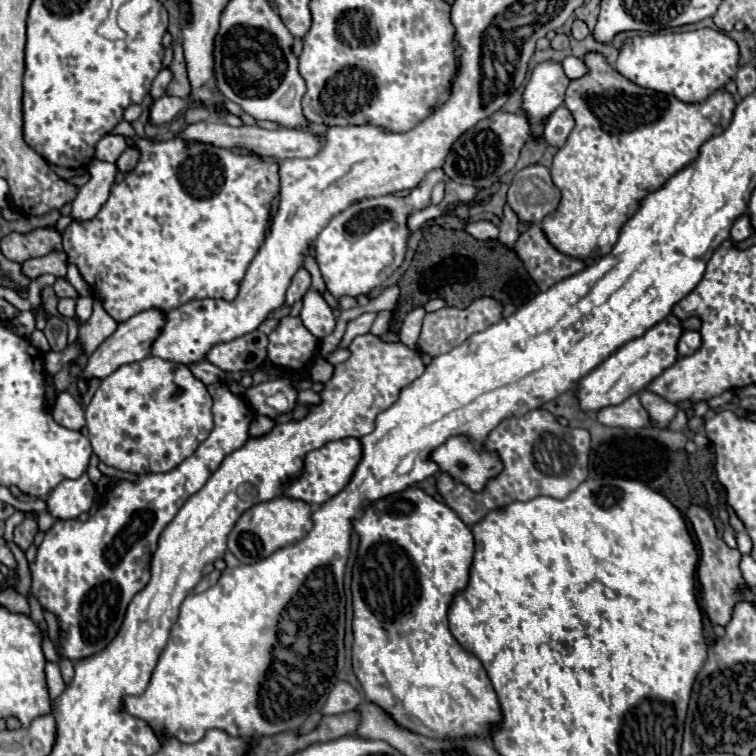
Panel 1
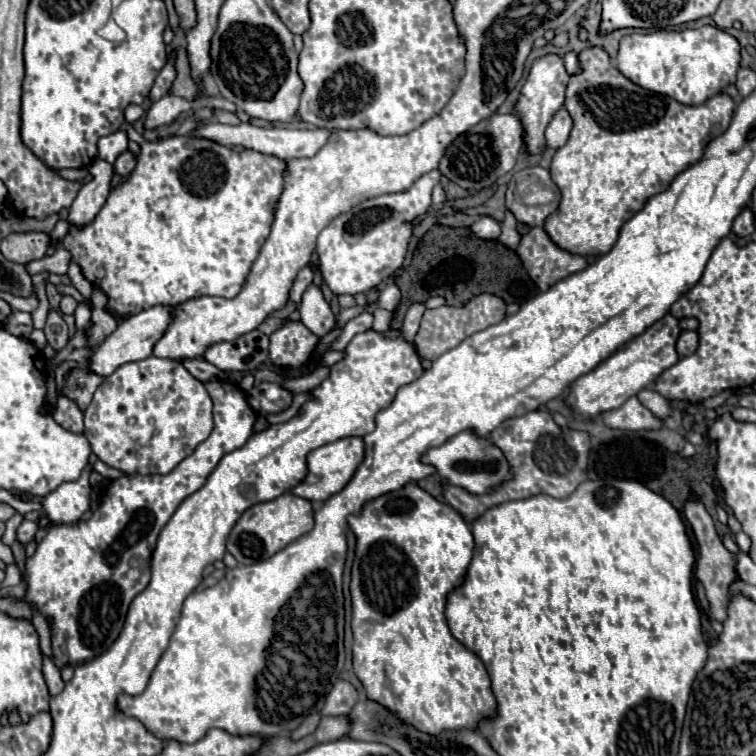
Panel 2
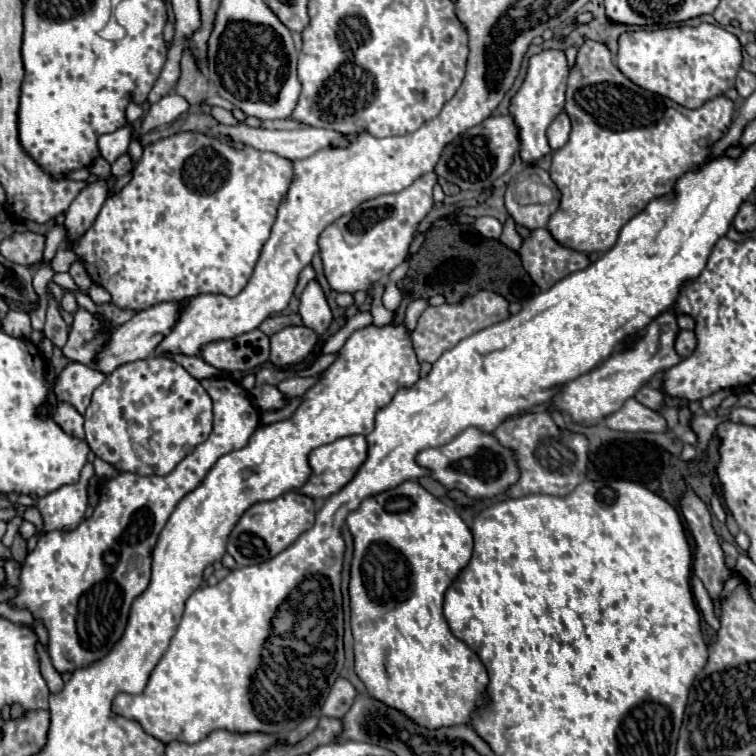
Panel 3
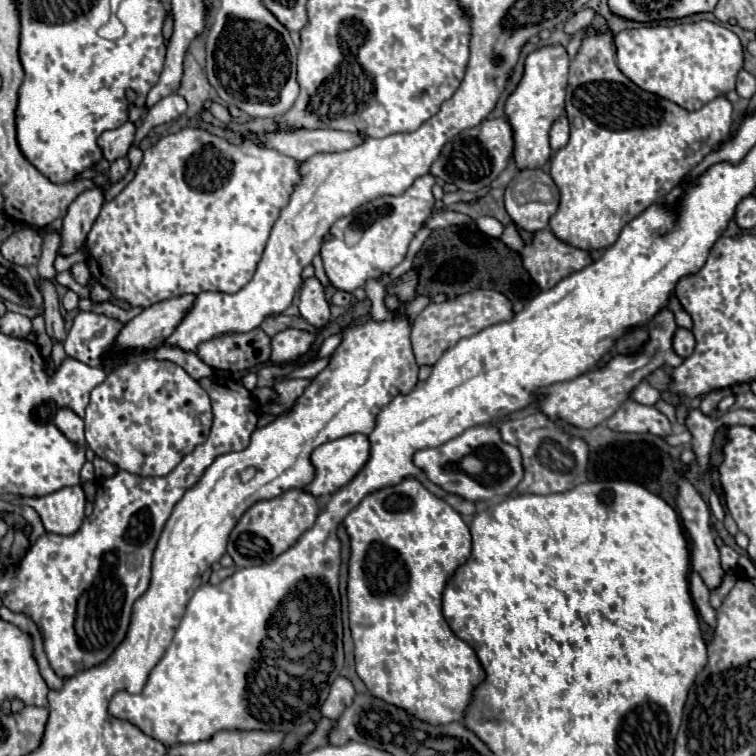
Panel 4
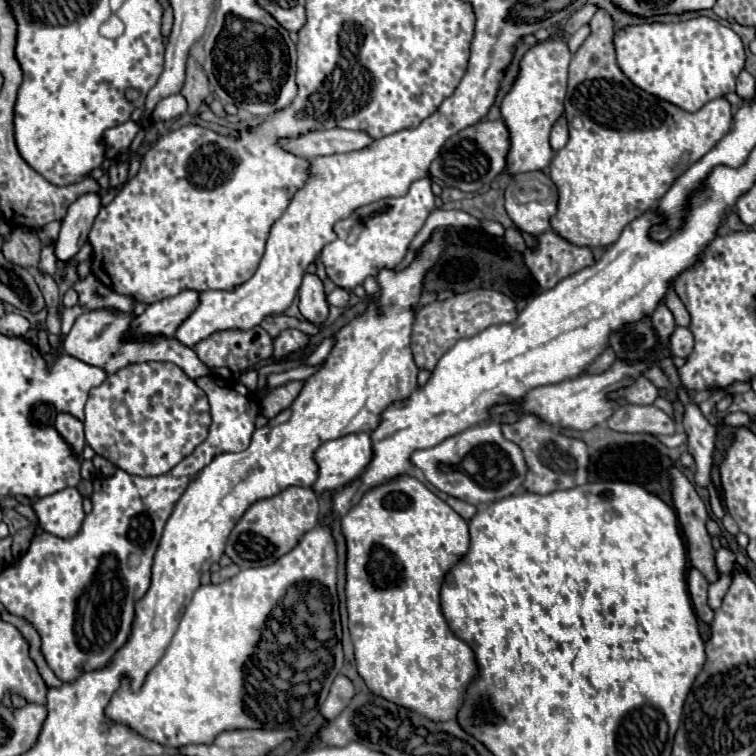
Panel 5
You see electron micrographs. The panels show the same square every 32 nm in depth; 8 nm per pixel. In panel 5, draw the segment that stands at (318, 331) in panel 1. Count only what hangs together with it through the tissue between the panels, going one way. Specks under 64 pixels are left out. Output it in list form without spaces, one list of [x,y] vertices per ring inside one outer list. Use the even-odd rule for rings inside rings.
[[[306,274],[298,292],[300,312],[312,324],[322,324],[328,318],[328,302],[324,286],[316,274]]]

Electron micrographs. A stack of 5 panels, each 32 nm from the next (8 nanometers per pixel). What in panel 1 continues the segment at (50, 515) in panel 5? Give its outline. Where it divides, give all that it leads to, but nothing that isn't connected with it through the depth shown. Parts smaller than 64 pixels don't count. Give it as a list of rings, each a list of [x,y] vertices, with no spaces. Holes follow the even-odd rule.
[[[87,473],[76,480],[62,480],[54,492],[50,492],[48,512],[60,520],[72,520],[82,512],[88,512],[94,502],[96,488]]]

